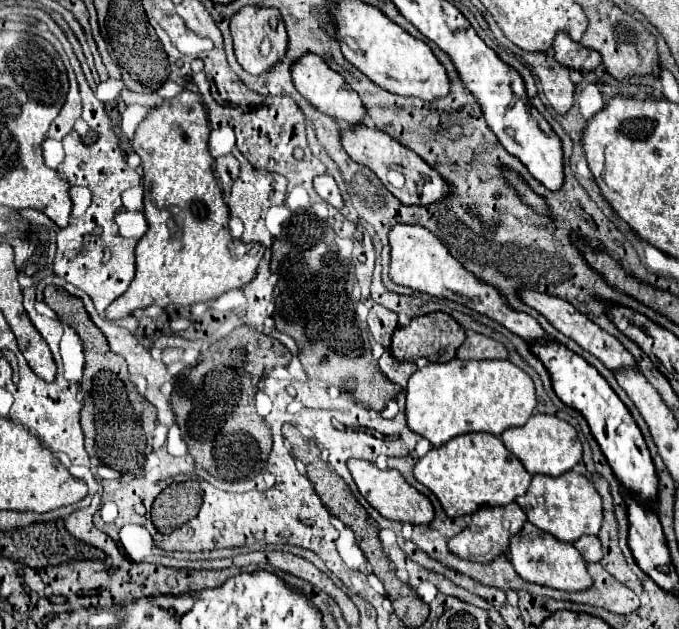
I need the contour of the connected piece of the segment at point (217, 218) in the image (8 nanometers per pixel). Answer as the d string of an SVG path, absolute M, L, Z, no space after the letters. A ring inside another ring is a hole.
M189 90L179 92L175 98L165 100L157 108L151 108L145 120L139 124L133 138L133 150L141 156L141 166L145 170L143 214L147 218L149 230L135 248L137 274L133 282L129 284L127 292L105 310L105 316L109 320L129 316L133 310L147 308L151 304L165 308L167 304L189 306L195 302L207 302L233 288L243 288L255 276L257 264L261 262L261 250L265 252L265 248L261 244L243 244L229 234L229 210L223 202L223 192L213 176L213 158L207 148L209 132L211 128L201 96Z

